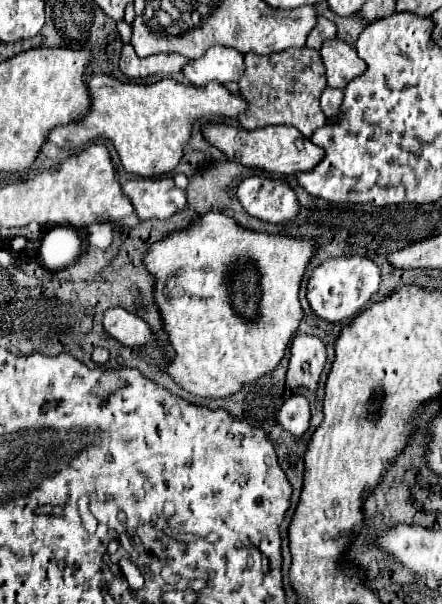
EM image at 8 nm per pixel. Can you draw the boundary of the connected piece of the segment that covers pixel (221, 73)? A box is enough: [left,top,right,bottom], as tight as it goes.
[182,46,244,86]

